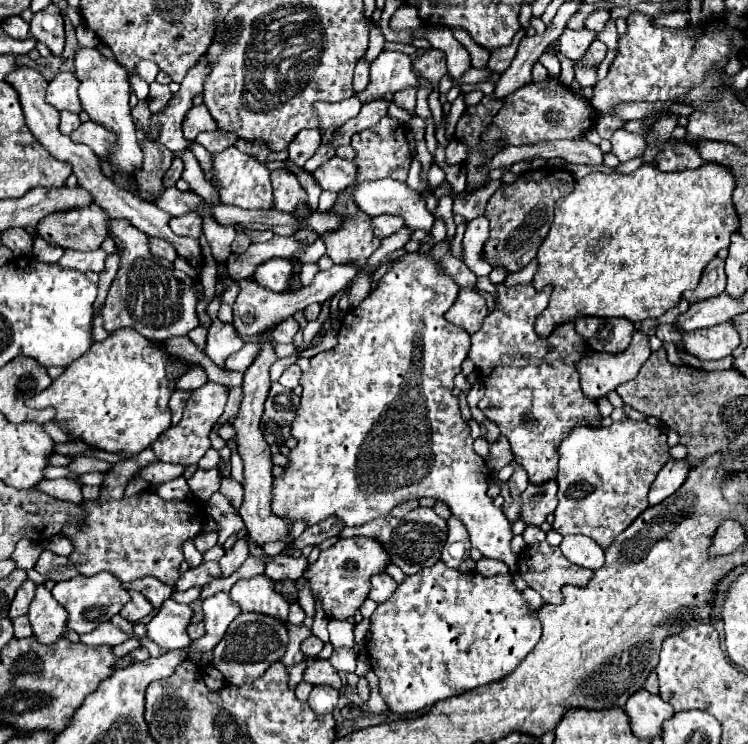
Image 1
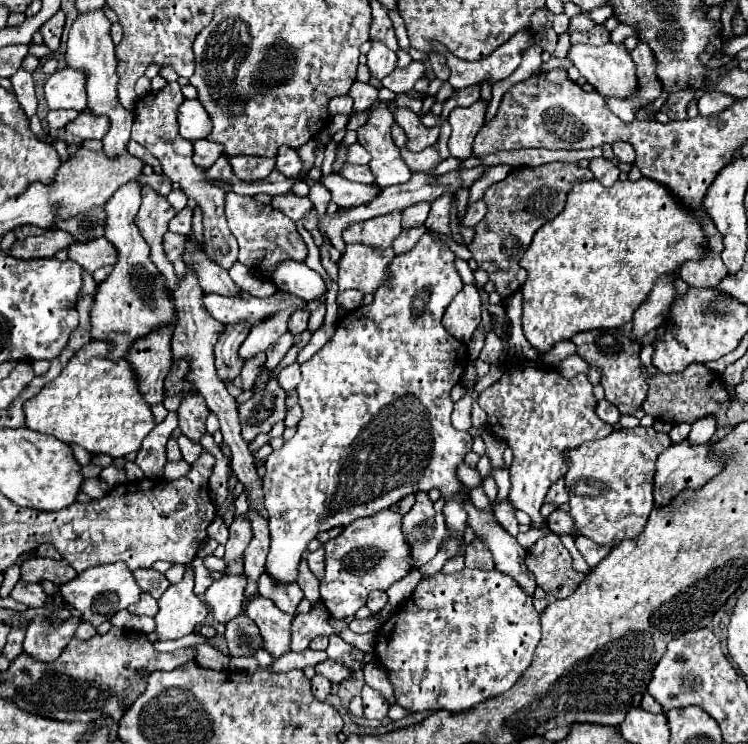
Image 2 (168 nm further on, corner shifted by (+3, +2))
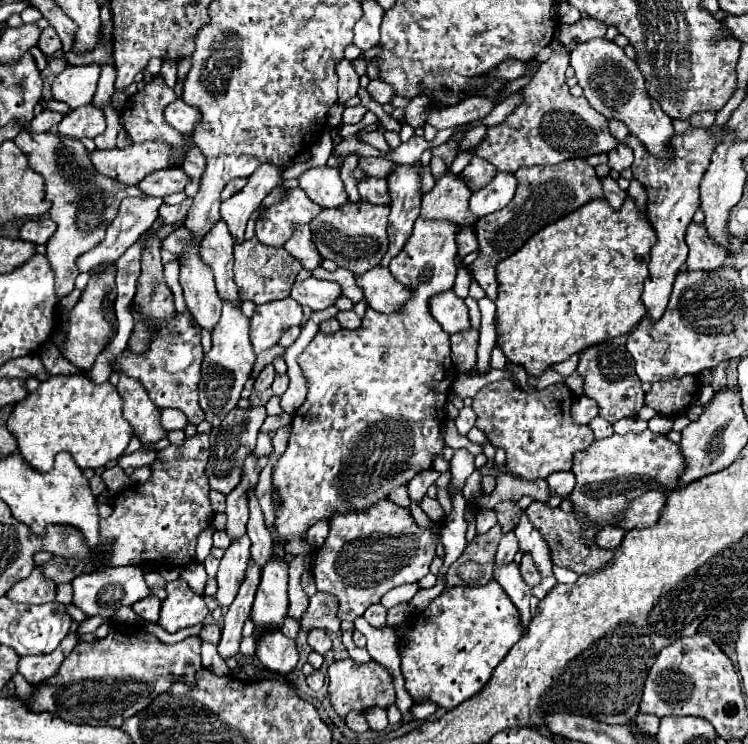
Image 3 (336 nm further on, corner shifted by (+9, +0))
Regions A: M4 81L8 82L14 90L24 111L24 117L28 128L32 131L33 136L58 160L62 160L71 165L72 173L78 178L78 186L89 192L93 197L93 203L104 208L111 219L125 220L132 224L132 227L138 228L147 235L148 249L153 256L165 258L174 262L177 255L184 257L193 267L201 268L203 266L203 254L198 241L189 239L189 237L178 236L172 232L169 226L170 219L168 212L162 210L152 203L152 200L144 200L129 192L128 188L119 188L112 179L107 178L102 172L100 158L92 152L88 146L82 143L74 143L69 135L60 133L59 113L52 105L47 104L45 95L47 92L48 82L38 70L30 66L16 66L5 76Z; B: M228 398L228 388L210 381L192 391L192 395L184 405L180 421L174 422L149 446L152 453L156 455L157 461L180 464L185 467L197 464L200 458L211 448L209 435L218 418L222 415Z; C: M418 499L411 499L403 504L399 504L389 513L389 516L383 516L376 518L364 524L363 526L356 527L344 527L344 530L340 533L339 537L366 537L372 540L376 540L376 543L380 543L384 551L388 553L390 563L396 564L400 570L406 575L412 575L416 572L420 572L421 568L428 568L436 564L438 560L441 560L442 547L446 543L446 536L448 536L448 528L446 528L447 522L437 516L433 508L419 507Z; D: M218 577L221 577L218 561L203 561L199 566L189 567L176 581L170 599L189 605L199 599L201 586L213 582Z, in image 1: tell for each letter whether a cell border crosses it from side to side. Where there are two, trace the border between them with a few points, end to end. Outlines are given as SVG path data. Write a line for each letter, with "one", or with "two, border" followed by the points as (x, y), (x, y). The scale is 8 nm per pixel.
A: two, border (147, 236), (155, 235), (162, 237), (172, 246), (177, 254)
B: one
C: two, border (418, 507), (408, 511), (402, 517), (389, 515)
D: two, border (200, 587), (193, 586), (183, 591), (174, 588)

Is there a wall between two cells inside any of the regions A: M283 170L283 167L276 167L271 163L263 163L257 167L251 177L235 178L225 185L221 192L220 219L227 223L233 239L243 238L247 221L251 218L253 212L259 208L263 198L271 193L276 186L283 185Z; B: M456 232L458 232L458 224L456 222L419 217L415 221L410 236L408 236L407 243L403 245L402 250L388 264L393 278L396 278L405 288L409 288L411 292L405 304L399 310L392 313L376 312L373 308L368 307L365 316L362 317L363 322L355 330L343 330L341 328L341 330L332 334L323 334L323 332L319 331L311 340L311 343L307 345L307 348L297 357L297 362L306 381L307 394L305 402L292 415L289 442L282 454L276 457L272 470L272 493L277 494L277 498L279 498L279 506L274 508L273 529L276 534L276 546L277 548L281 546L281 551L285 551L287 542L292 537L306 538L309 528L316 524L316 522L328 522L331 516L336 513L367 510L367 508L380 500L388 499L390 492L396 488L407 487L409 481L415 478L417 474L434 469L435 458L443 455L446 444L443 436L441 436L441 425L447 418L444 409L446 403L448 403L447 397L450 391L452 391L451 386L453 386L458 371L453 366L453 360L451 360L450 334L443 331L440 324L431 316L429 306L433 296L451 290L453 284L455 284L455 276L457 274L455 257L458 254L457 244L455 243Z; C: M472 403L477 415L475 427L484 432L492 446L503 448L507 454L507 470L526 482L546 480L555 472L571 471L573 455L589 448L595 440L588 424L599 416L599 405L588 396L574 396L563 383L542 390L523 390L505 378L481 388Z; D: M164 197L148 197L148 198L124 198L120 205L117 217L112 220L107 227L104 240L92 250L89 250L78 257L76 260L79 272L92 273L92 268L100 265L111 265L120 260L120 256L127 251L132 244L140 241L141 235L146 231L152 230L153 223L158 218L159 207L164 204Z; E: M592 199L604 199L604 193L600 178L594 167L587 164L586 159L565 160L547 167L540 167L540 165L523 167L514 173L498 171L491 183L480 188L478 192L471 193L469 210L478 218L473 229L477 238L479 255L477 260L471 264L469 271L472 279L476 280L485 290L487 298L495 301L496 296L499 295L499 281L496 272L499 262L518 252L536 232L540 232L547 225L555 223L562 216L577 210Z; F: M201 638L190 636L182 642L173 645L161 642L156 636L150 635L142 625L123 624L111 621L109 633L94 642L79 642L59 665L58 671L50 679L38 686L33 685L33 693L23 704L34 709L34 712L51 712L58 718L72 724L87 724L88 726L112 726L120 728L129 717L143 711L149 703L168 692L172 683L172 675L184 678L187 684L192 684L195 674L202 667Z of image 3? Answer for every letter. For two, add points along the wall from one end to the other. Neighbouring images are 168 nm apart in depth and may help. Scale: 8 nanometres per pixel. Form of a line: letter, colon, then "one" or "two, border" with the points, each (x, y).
A: two, border (248, 177), (245, 185), (240, 190), (222, 201)
B: one
C: two, border (574, 396), (571, 415), (577, 423), (585, 423), (587, 425)
D: one
E: two, border (514, 173), (513, 177), (516, 181), (516, 187), (510, 199), (502, 207), (478, 218)
F: one

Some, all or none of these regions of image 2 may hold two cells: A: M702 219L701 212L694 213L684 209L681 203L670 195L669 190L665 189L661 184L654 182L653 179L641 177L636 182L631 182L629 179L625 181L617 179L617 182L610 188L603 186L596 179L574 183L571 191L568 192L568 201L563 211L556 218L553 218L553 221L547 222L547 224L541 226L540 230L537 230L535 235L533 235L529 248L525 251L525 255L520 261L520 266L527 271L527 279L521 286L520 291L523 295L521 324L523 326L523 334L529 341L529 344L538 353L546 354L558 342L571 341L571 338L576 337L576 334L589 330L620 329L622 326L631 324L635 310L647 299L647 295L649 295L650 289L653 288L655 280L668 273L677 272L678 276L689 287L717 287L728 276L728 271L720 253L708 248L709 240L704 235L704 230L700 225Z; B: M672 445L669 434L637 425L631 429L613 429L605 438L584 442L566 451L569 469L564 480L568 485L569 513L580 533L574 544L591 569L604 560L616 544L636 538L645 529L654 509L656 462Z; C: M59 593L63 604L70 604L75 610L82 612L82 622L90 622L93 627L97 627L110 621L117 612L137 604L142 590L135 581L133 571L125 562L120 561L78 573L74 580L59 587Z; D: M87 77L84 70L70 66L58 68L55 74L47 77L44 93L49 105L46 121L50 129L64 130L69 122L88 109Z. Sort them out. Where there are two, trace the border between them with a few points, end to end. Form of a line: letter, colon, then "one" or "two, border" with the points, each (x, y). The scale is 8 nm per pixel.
A: two, border (707, 247), (700, 258), (688, 259), (676, 271)
B: two, border (580, 535), (582, 534), (598, 544), (608, 544), (611, 547)
C: one
D: two, border (49, 110), (70, 108), (80, 112)

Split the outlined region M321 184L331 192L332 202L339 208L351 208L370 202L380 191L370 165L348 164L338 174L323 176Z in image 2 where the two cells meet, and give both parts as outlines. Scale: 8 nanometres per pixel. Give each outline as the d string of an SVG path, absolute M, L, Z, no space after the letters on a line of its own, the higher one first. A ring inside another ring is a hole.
M348 164L342 167L339 171L340 175L347 180L352 180L352 182L360 182L360 184L365 185L376 185L376 179L374 178L374 173L370 169L370 165L353 165Z
M339 172L323 176L320 181L331 192L332 202L339 208L361 206L361 204L370 202L370 199L373 199L374 195L380 191L380 187L376 185L365 185L347 180Z

